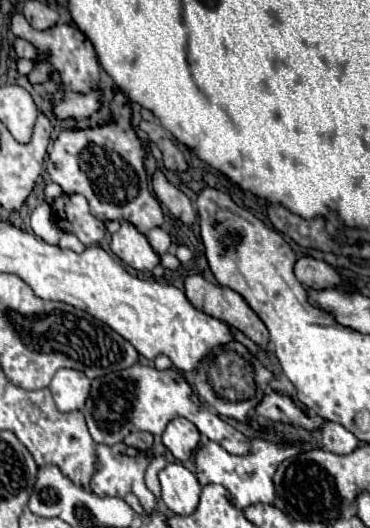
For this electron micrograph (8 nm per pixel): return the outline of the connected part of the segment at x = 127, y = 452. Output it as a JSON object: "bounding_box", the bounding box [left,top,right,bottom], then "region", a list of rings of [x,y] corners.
{"bounding_box":[91,442,155,512],"region":[[[123,442],[117,444],[117,446],[101,446],[97,444],[97,456],[95,456],[95,472],[93,472],[93,478],[91,478],[91,492],[97,494],[99,498],[105,498],[105,496],[119,496],[123,498],[125,494],[135,494],[143,506],[145,512],[153,510],[155,508],[155,496],[147,490],[145,486],[145,480],[143,480],[143,474],[145,474],[145,468],[149,466],[149,454],[143,452],[143,450],[137,450],[137,448],[131,448],[131,446],[125,446]]]}

